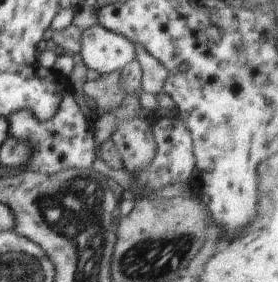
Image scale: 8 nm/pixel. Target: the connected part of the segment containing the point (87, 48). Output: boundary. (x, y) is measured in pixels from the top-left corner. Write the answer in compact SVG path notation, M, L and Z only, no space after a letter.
M99 24L82 31L79 54L88 69L101 74L120 71L136 58L134 42Z

